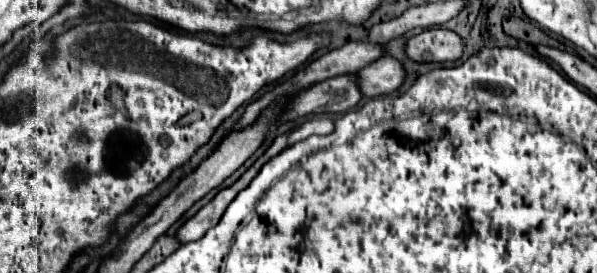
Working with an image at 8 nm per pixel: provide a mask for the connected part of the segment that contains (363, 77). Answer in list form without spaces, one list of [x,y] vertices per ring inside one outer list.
[[[382,57],[358,73],[358,83],[364,91],[364,97],[384,97],[390,95],[392,91],[400,89],[404,79],[406,79],[406,69],[404,65],[394,59],[394,57]]]

